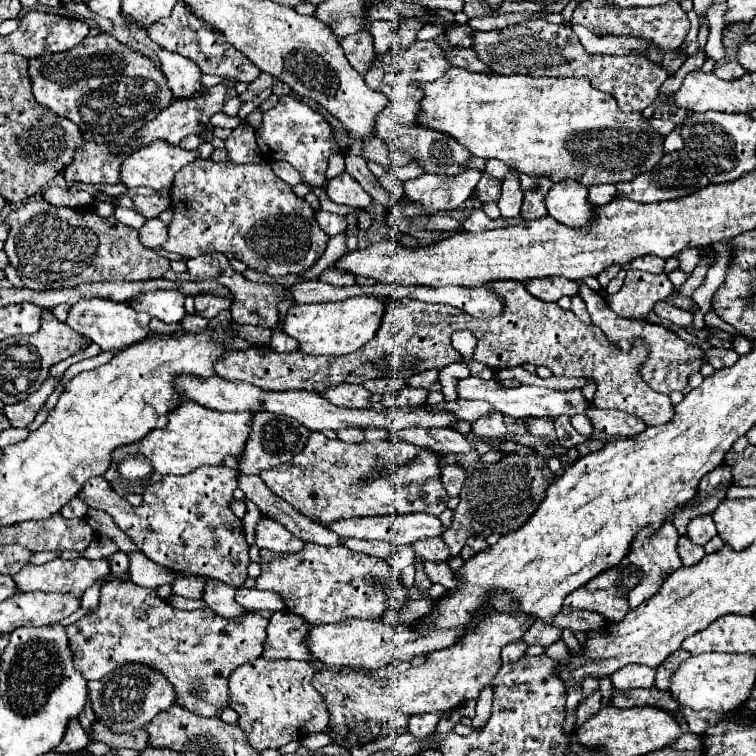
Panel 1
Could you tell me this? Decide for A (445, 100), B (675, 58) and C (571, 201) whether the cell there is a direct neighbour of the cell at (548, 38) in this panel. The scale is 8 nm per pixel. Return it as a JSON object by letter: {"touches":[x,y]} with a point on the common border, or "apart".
{"A":{"touches":[572,76]},"B":{"touches":[664,68]},"C":"apart"}

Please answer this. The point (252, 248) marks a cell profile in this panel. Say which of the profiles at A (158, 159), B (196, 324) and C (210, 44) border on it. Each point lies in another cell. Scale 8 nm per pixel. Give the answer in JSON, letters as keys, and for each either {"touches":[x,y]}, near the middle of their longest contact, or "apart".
{"A":{"touches":[190,162]},"B":"apart","C":"apart"}

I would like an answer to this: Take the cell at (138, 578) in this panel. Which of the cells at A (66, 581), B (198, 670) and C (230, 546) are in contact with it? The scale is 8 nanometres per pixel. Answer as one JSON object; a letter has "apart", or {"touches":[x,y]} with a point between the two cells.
{"A":"apart","B":{"touches":[139,585]},"C":{"touches":[157,563]}}

